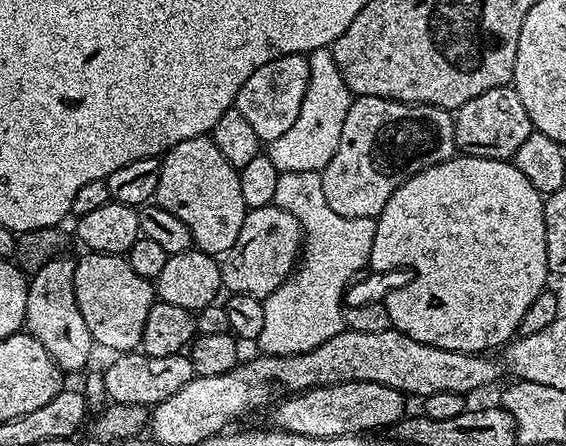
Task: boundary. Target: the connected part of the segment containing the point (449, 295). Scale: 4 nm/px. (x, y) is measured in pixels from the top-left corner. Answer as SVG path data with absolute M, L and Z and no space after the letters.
M457 154L452 159L430 166L418 174L414 174L394 194L390 194L390 202L380 215L375 217L376 233L374 234L374 246L370 250L368 264L376 272L392 272L395 268L413 268L416 277L392 288L388 297L383 297L382 303L390 314L390 322L395 331L406 334L426 346L438 346L442 350L454 350L455 352L487 353L487 348L499 349L507 345L521 331L520 323L530 310L530 306L546 290L550 280L548 270L548 255L546 254L546 218L544 217L545 197L522 174L522 170L516 168L515 163L506 160L487 160L481 156Z

